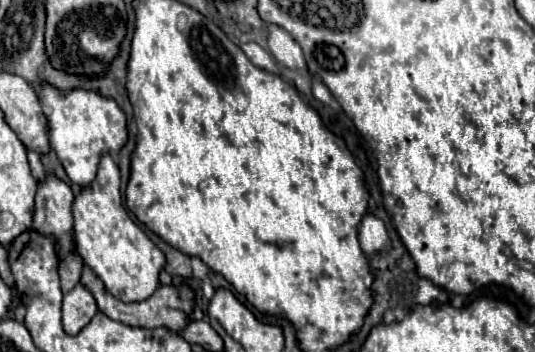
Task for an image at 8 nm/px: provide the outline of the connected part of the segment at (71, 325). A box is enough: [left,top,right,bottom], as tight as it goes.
[62,285,98,335]

